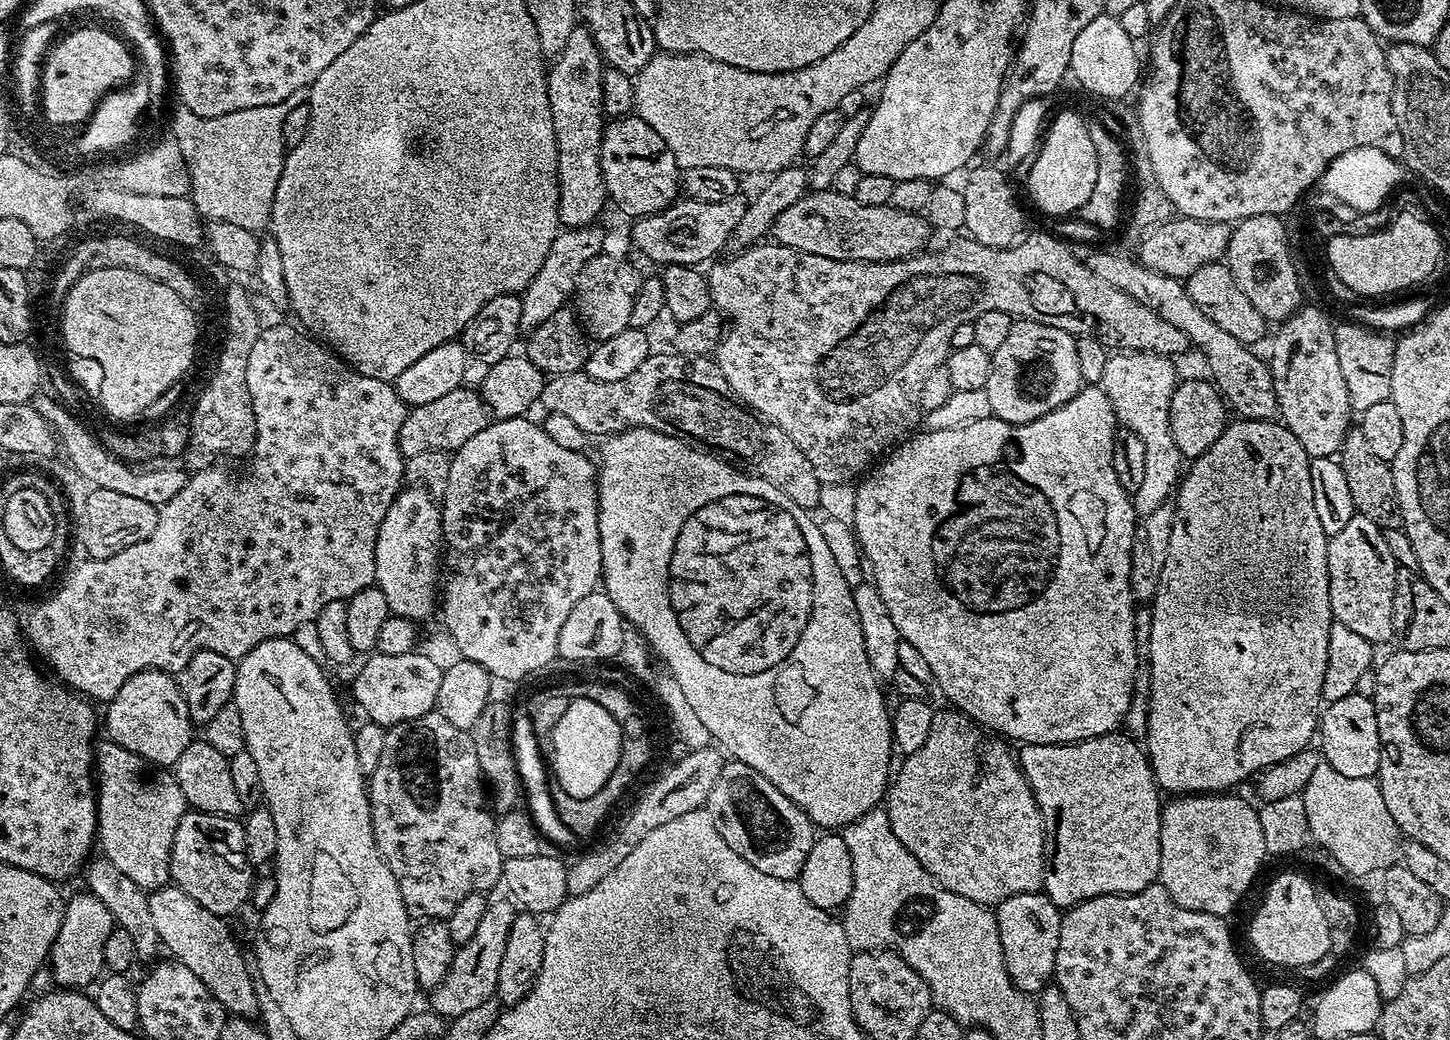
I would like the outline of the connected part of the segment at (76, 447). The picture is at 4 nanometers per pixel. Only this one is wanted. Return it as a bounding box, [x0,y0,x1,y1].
[34,395,189,506]

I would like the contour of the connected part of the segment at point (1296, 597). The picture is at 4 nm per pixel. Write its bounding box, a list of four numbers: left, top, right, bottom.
[1142,418,1333,794]

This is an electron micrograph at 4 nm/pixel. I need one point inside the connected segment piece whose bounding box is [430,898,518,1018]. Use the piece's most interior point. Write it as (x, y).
(472, 979)

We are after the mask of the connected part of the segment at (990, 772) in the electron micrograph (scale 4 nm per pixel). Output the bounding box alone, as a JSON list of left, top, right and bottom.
[886,706,1044,906]

